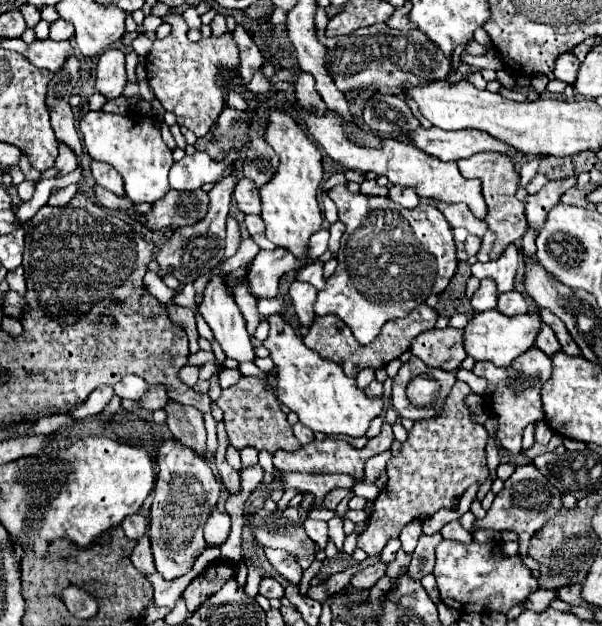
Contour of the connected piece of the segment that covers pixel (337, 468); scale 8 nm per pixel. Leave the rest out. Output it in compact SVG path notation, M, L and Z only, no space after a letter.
M384 424L382 426L382 432L374 438L370 438L366 442L364 448L354 448L354 446L346 446L344 440L316 440L314 444L308 444L308 446L302 446L300 450L294 450L294 452L284 452L284 450L276 450L274 454L274 466L280 468L280 470L286 470L286 472L304 472L304 474L350 474L352 478L356 478L356 482L360 482L364 478L364 464L368 458L376 456L376 454L382 454L390 448L394 440L394 434L392 434L392 426L390 424Z

